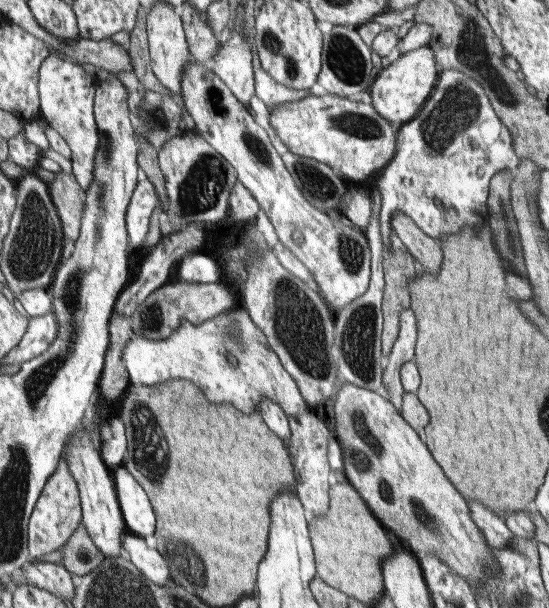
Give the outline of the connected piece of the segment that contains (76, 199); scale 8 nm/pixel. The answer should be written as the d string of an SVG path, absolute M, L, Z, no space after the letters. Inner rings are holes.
M61 169L54 173L55 180L49 184L50 195L54 198L54 206L59 210L67 240L75 242L83 228L86 192L73 174L67 174Z

